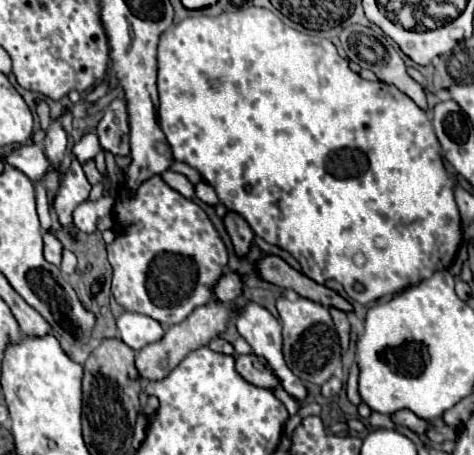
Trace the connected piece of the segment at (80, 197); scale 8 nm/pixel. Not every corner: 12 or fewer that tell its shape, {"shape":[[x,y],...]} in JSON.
{"shape":[[81,163],[65,171],[53,207],[61,225],[73,227],[71,213],[87,201],[89,185]]}

